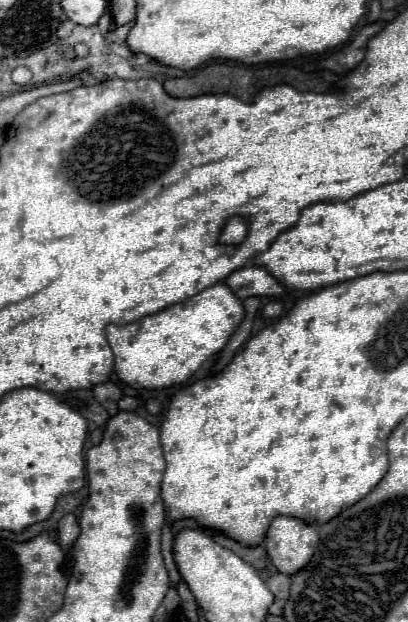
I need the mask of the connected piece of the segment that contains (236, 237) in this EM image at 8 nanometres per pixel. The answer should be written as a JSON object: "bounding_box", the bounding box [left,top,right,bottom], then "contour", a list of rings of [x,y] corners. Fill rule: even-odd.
{"bounding_box":[219,217,247,243],"contour":[[[235,217],[235,219],[229,219],[225,229],[223,229],[223,235],[219,237],[221,243],[241,243],[247,235],[247,227],[245,227],[245,221],[241,217]]]}

